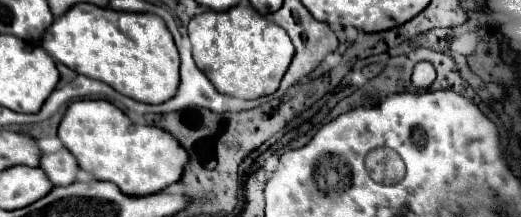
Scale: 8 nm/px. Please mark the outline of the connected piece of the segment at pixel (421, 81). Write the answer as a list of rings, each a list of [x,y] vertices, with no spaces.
[[[419,62],[417,66],[415,66],[415,70],[413,70],[413,84],[417,86],[417,88],[427,88],[427,86],[431,86],[431,82],[435,80],[435,68],[433,68],[433,64],[431,62]]]

